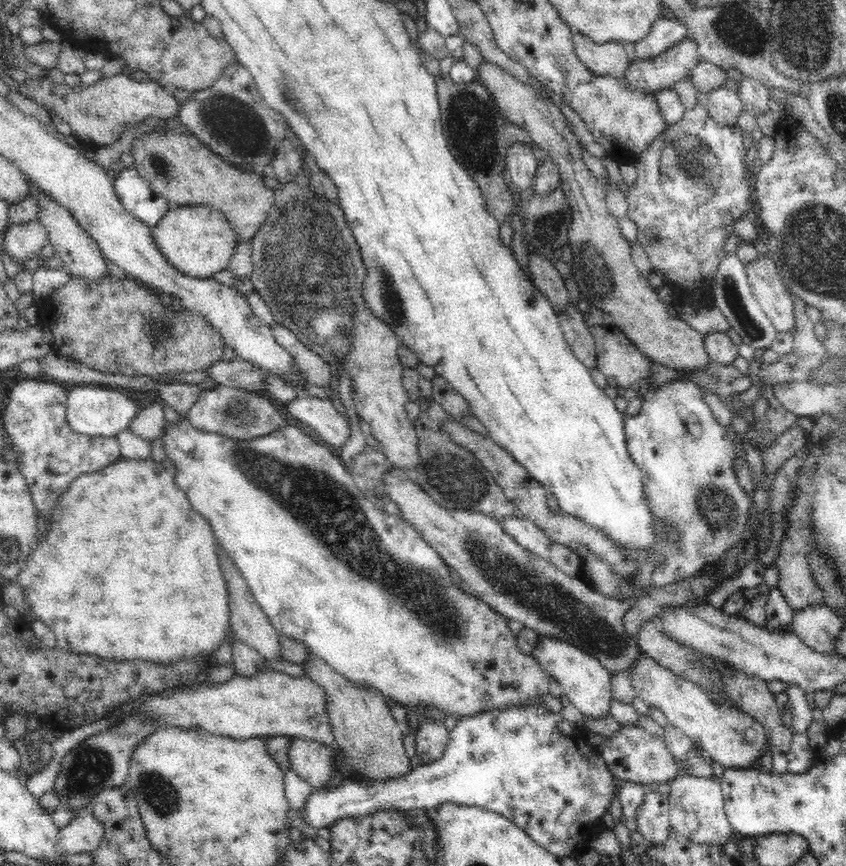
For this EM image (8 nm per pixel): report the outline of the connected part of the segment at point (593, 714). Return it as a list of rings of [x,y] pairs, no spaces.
[[[542,636],[538,647],[530,653],[542,665],[542,669],[550,678],[558,679],[563,688],[563,693],[574,704],[583,716],[590,718],[604,718],[610,714],[612,702],[612,673],[590,653],[586,653],[576,646],[563,640]]]

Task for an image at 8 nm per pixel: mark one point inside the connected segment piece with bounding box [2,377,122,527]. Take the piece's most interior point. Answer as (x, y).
(51, 455)

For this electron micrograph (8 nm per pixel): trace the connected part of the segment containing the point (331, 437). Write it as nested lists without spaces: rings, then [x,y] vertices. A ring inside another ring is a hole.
[[[302,396],[286,403],[288,415],[310,426],[333,450],[339,451],[350,438],[350,421],[332,405],[332,400]]]

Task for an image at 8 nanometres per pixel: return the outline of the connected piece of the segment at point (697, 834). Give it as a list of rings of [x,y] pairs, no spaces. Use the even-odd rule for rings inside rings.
[[[684,773],[669,782],[669,821],[670,826],[682,836],[698,844],[723,846],[732,838],[732,825],[728,822],[724,810],[724,799],[719,782],[713,777],[698,778]]]

